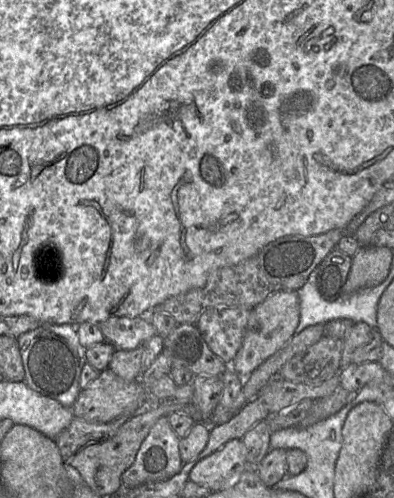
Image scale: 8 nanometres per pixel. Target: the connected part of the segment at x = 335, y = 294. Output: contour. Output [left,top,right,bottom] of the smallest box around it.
[317,247,352,301]

